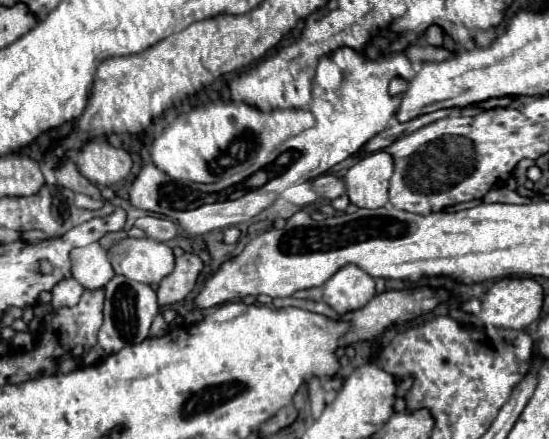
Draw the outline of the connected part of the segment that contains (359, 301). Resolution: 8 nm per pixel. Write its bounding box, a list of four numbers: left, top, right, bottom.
[323,266,375,314]

